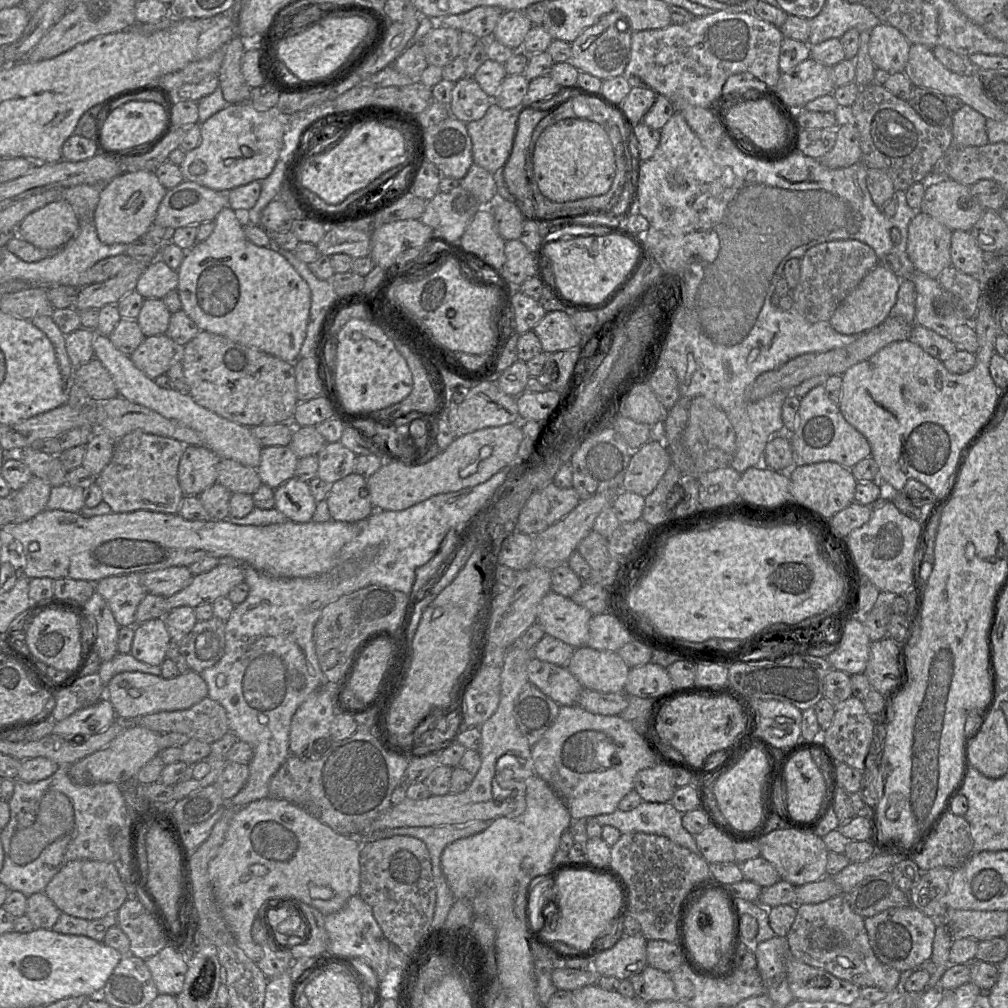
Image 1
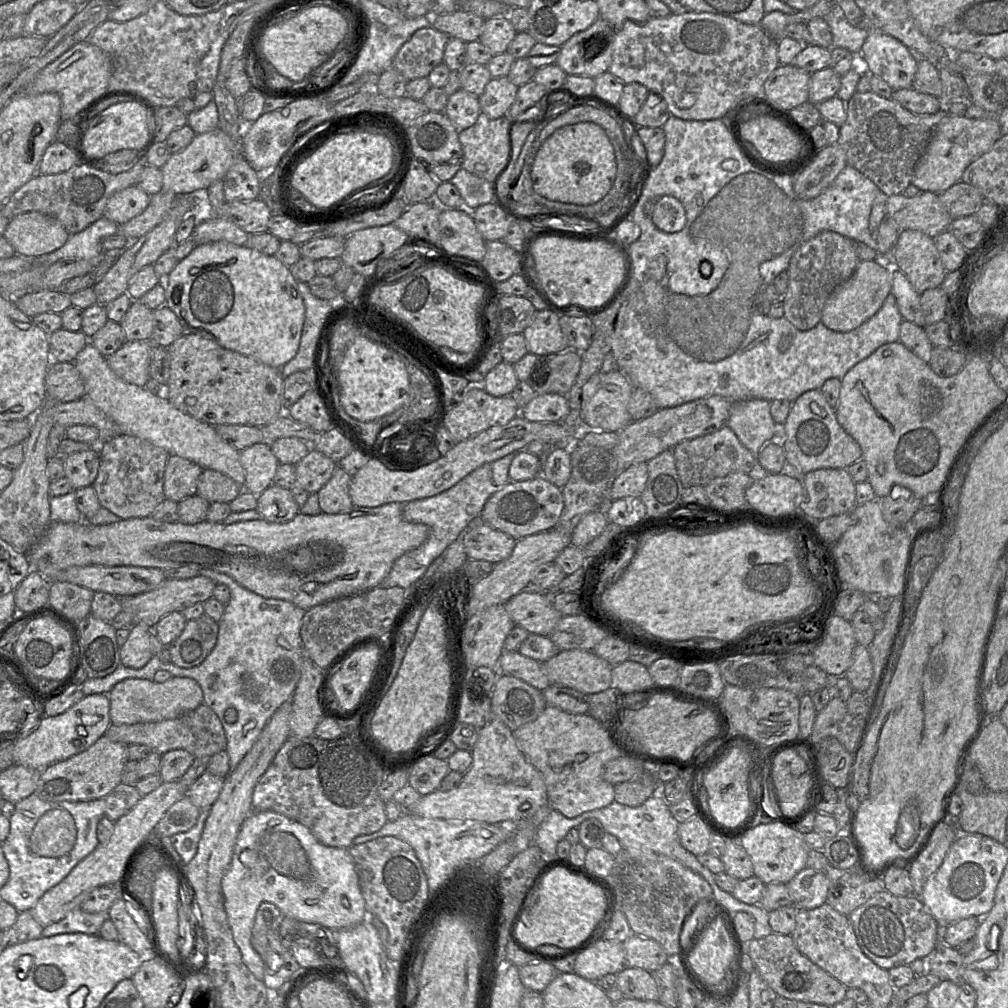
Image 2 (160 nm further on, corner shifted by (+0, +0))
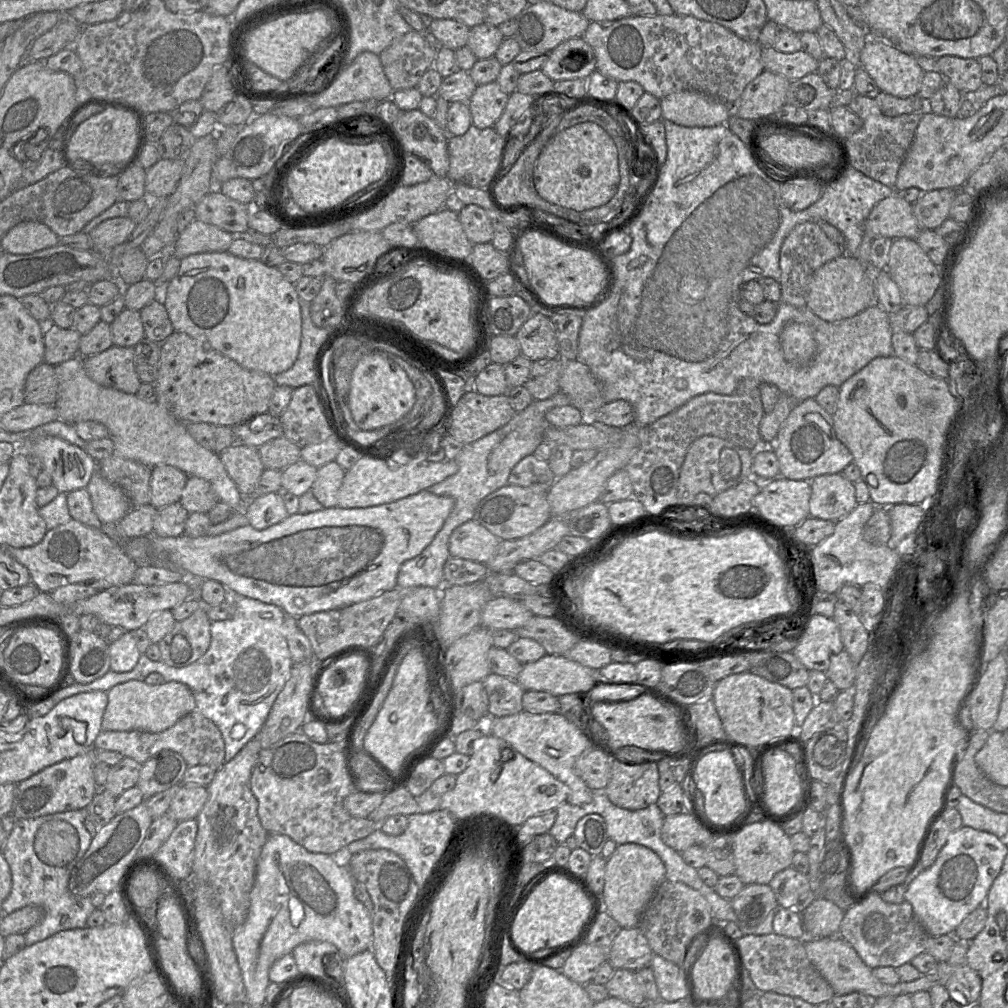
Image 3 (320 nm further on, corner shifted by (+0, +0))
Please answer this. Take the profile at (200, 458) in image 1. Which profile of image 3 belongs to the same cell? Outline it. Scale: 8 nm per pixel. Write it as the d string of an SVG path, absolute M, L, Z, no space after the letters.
M174 466L153 467L150 478L149 504L160 509L179 502L188 478L185 472Z

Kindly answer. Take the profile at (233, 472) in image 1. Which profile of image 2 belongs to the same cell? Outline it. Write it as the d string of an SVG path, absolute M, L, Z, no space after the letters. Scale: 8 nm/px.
M204 469L198 478L197 495L210 503L230 503L241 492L243 487L229 476L211 469Z

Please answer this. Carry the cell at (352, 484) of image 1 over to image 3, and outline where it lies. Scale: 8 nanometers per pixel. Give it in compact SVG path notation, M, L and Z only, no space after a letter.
M331 461L318 468L317 478L311 491L324 508L338 506L338 492L342 485L345 470Z

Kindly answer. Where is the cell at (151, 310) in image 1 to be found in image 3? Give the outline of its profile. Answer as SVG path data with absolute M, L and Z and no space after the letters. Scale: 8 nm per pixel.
M124 308L110 328L115 346L134 348L145 337L140 312L136 310Z

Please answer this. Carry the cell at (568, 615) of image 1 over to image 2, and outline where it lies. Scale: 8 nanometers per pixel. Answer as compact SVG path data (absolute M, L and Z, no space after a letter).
M534 590L520 592L509 599L504 607L515 626L542 636L550 635L563 616L553 606L550 596Z

